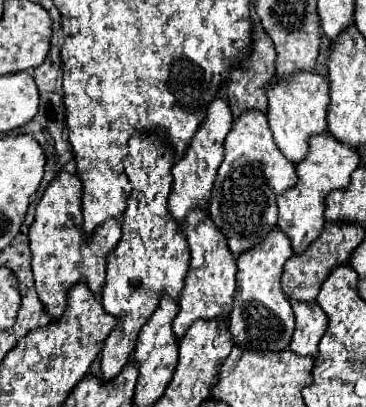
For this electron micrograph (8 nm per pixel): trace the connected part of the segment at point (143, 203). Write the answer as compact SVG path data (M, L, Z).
M139 135L131 137L129 143L129 163L125 173L131 183L131 195L127 201L127 211L123 213L121 227L123 237L117 247L107 255L107 277L101 293L101 303L107 313L117 317L115 329L103 343L101 371L103 379L113 379L125 363L137 343L141 327L149 321L163 295L179 299L185 275L189 271L189 247L187 237L181 227L171 223L171 213L167 211L167 195L171 191L171 167L175 155L159 135Z

